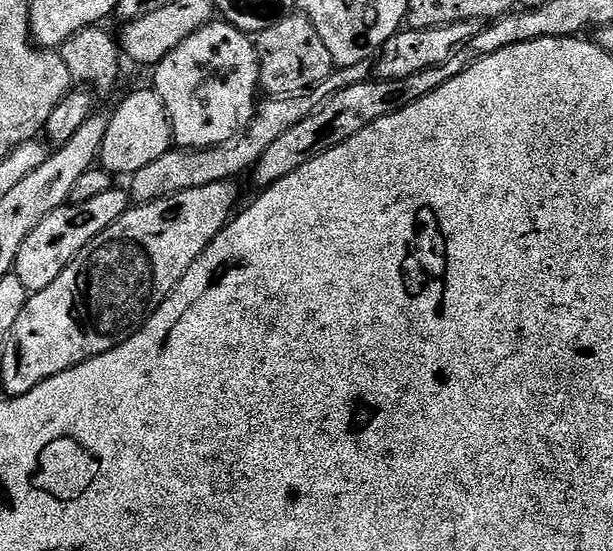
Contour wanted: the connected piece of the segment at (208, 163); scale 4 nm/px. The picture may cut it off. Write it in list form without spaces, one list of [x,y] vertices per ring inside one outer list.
[[[372,61],[360,62],[334,69],[333,74],[327,76],[327,80],[315,84],[306,93],[282,98],[266,97],[266,102],[261,100],[256,103],[249,125],[244,127],[243,132],[237,137],[202,150],[171,148],[166,154],[159,156],[159,160],[151,160],[147,168],[139,168],[139,172],[131,175],[128,179],[127,193],[134,203],[144,204],[175,196],[191,188],[203,188],[207,184],[233,182],[240,174],[248,175],[261,159],[263,152],[267,152],[267,148],[271,148],[271,144],[275,144],[275,140],[279,140],[283,132],[289,132],[291,128],[295,128],[295,124],[307,120],[307,116],[314,114],[328,98],[343,92],[343,88],[351,88],[360,82],[370,81],[374,74],[375,66]]]

